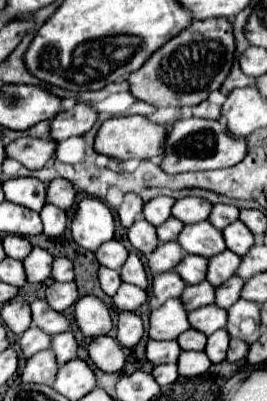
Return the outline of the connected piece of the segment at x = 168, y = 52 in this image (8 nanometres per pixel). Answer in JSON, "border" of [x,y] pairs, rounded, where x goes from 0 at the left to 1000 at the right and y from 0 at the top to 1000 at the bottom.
{"border":[[[846,47],[719,52],[689,77],[614,107],[562,147],[502,182],[487,182],[487,232],[577,267],[727,267],[779,247],[787,227],[809,227],[876,152],[876,87],[869,62]]]}

